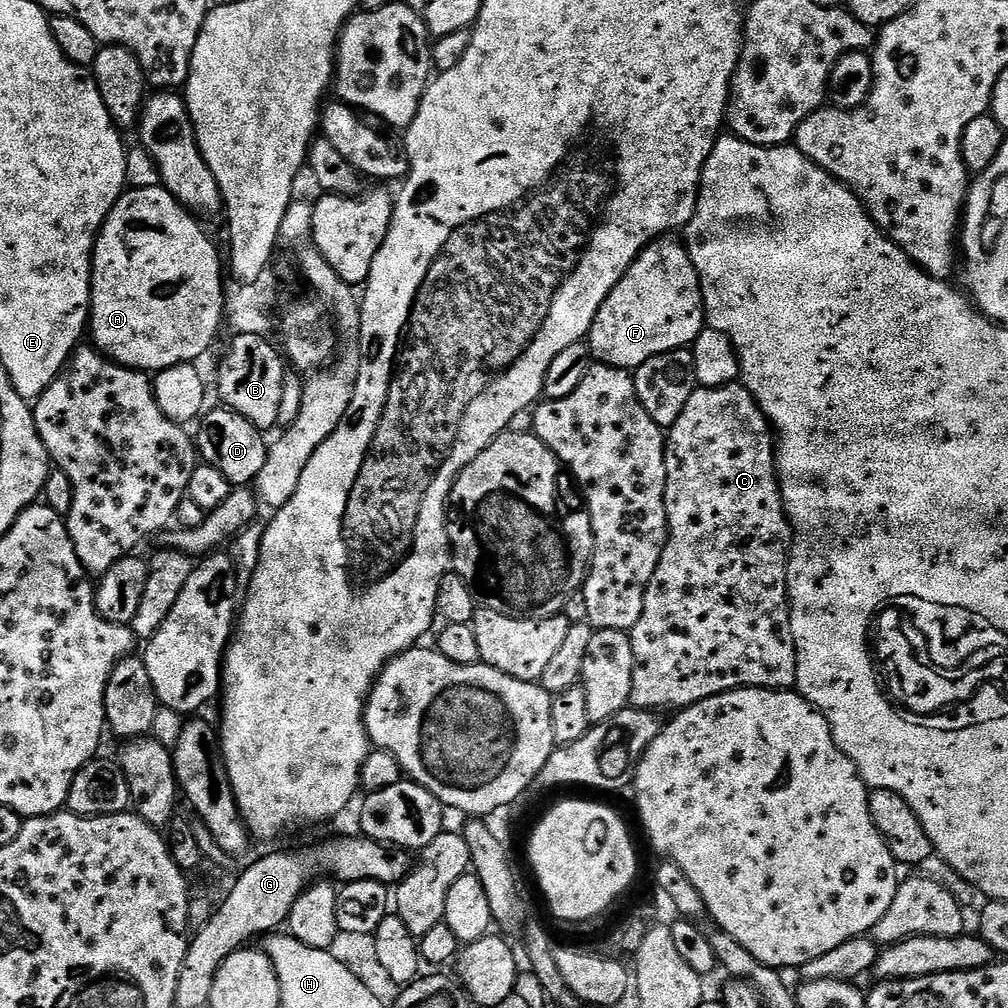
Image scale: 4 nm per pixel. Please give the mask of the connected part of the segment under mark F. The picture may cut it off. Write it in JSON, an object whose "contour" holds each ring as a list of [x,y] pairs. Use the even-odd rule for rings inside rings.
{"contour":[[[671,235],[661,236],[652,241],[638,254],[638,258],[626,270],[626,274],[610,290],[606,302],[598,310],[598,314],[589,330],[586,343],[593,361],[609,364],[611,368],[627,368],[635,370],[650,358],[658,354],[666,354],[670,350],[688,348],[698,338],[698,334],[706,326],[704,319],[704,303],[702,290],[698,282],[698,274],[690,262],[687,247],[679,239]]]}

